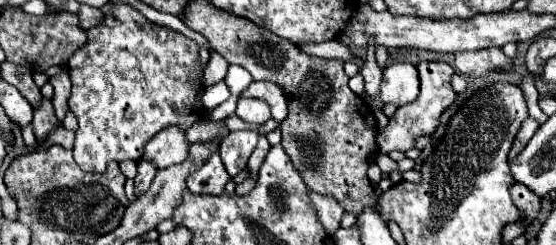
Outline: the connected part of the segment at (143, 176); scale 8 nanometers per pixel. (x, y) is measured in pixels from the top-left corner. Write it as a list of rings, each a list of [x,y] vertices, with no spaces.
[[[138,161],[138,173],[134,177],[134,193],[136,197],[140,197],[148,187],[150,187],[150,181],[154,179],[154,165],[150,165],[148,161]]]

